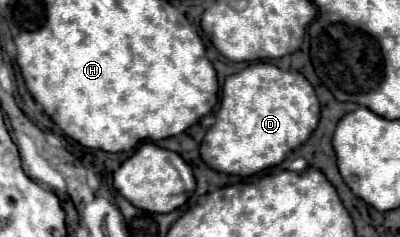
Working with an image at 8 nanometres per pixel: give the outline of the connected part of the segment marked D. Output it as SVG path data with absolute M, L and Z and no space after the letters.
M256 63L230 75L222 89L216 125L208 129L200 145L204 163L228 175L256 175L280 165L286 155L306 143L320 119L320 103L314 87L298 71L282 71L272 63Z

